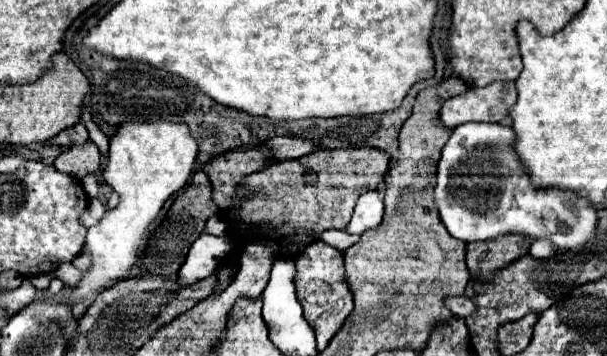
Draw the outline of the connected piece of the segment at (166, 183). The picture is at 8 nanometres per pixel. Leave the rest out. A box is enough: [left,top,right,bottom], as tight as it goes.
[71,121,199,301]

